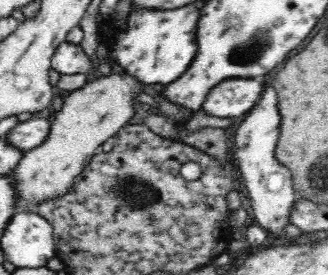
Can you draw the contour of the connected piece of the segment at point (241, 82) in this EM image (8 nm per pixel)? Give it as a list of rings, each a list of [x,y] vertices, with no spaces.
[[[248,78],[226,79],[216,84],[201,108],[212,116],[235,118],[244,116],[260,100],[262,84]]]

